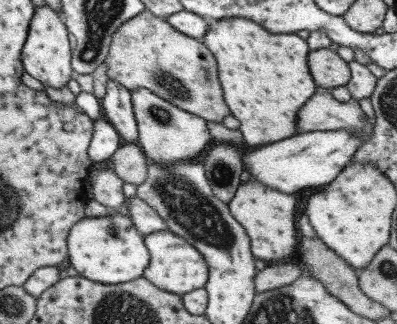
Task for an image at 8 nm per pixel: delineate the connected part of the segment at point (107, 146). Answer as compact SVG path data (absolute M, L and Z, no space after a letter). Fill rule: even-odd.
M105 119L92 121L92 135L87 150L87 157L92 163L101 163L110 159L121 146L120 136Z

